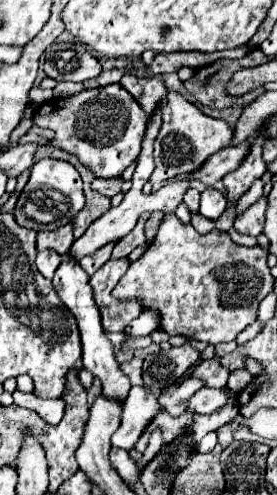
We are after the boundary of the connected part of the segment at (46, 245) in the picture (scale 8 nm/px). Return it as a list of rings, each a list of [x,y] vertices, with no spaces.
[[[72,223],[54,229],[54,231],[38,231],[38,251],[44,249],[54,249],[60,255],[66,255],[70,245],[74,243],[74,235],[72,235]]]

